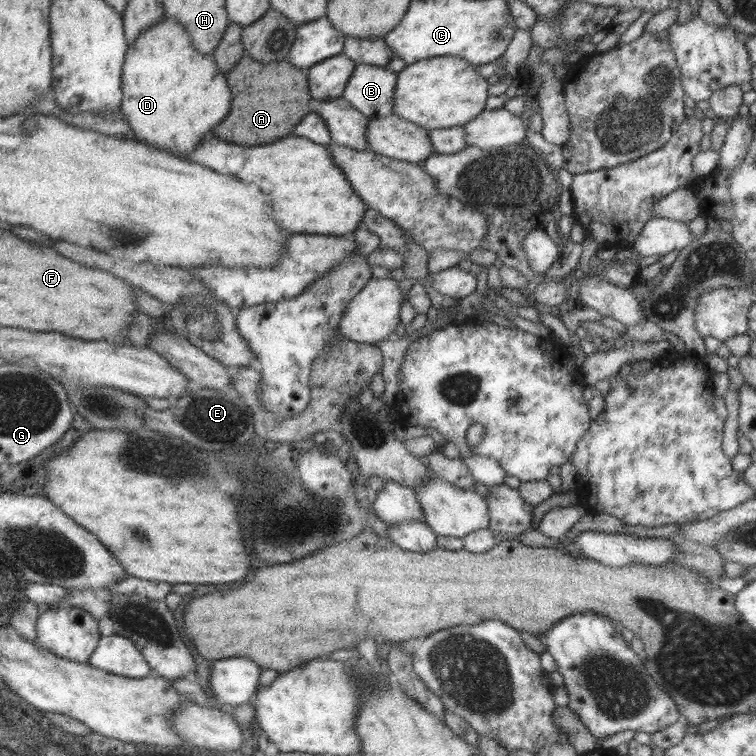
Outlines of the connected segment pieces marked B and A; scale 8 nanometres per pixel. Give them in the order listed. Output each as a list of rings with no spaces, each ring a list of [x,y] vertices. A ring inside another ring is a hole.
[[[356,64],[342,98],[368,119],[390,115],[397,73],[377,65]]]
[[[245,52],[224,75],[232,100],[225,118],[210,130],[217,139],[244,145],[270,143],[289,135],[302,116],[310,112],[306,73],[288,60],[261,63]]]

